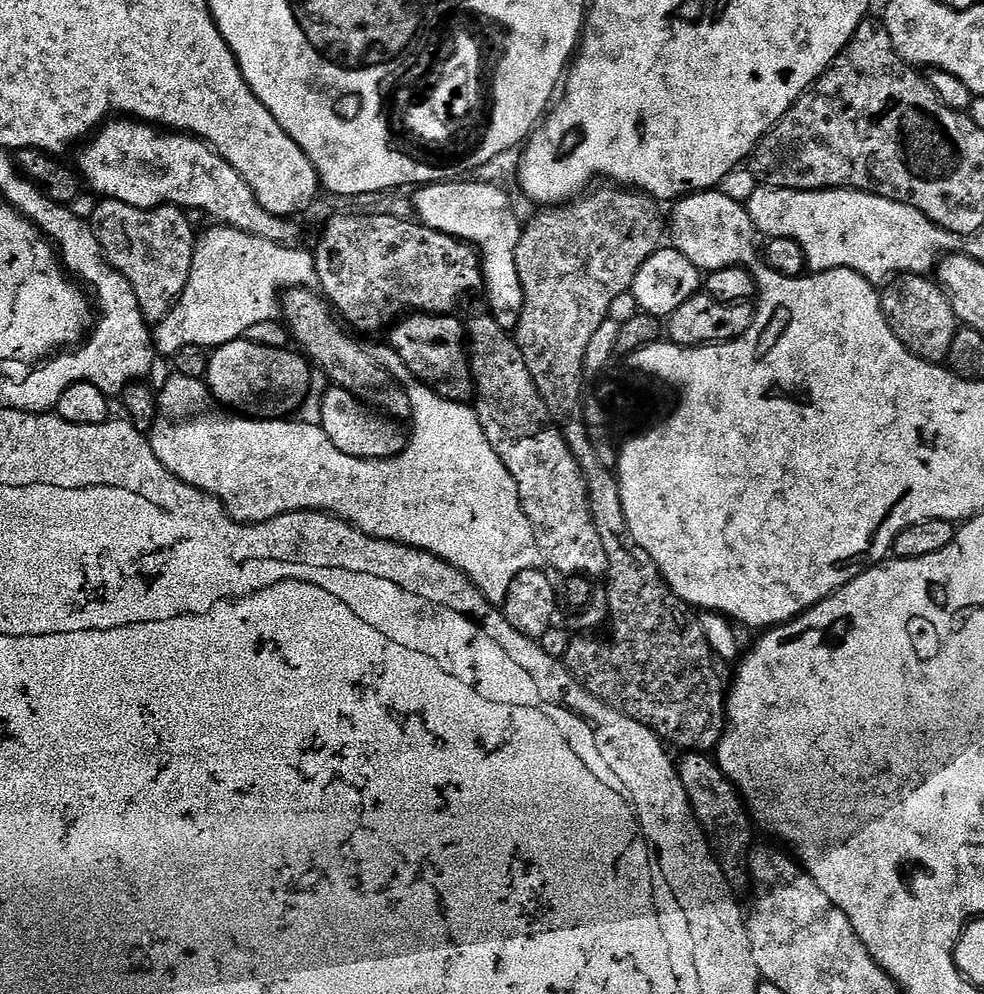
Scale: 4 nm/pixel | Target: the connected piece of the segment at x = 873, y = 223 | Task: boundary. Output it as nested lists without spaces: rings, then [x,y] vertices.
[[[759,187],[754,189],[752,197],[746,200],[748,217],[752,219],[752,225],[756,227],[757,233],[761,237],[771,238],[781,236],[782,238],[796,240],[803,247],[804,256],[808,259],[808,268],[812,272],[825,272],[835,268],[849,268],[873,282],[884,282],[889,278],[895,277],[897,274],[920,274],[920,219],[922,219],[923,215],[918,209],[912,208],[900,200],[891,200],[889,196],[878,196],[875,192],[862,192],[851,188],[829,188],[819,192],[799,192],[793,188]]]

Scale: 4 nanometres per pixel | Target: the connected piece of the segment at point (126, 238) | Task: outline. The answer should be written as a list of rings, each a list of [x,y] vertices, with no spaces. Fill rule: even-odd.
[[[107,198],[101,199],[99,202],[101,204],[96,208],[94,227],[96,237],[100,239],[100,247],[104,250],[104,257],[127,277],[140,300],[140,308],[144,312],[145,320],[149,322],[163,320],[172,307],[176,305],[177,298],[182,294],[182,290],[190,278],[198,232],[192,229],[192,224],[188,221],[189,213],[185,209],[175,206],[135,208],[121,200]]]

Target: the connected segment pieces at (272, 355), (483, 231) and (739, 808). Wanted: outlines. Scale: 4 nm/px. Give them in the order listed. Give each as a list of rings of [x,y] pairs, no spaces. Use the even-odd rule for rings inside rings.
[[[252,338],[235,340],[209,355],[212,357],[208,360],[206,383],[221,405],[237,404],[240,407],[237,409],[264,418],[287,417],[300,408],[312,380],[309,361],[299,351],[296,352],[271,348],[268,344],[255,344]]]
[[[468,178],[465,184],[461,182],[437,182],[419,189],[416,196],[416,212],[419,223],[433,228],[439,232],[445,232],[447,236],[455,236],[457,240],[463,240],[475,246],[482,259],[482,271],[486,292],[488,288],[488,304],[490,315],[492,315],[505,330],[515,329],[522,314],[524,295],[522,294],[522,282],[518,276],[518,262],[516,251],[522,231],[522,220],[516,217],[512,209],[512,200],[496,184],[479,184],[478,181]]]
[[[689,751],[681,756],[684,757],[678,760],[680,781],[684,789],[688,791],[688,798],[692,801],[692,811],[696,813],[696,820],[703,827],[704,835],[712,845],[712,851],[716,853],[725,876],[733,885],[739,886],[743,880],[745,883],[745,860],[753,847],[753,821],[750,819],[750,813],[740,793],[737,792],[735,784],[729,780],[711,755]]]

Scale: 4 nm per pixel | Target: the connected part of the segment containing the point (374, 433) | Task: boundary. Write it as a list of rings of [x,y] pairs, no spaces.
[[[339,386],[329,387],[321,403],[322,422],[320,427],[334,442],[338,450],[351,456],[361,456],[363,460],[389,460],[398,456],[408,446],[409,433],[404,432],[392,420],[379,416],[367,408],[365,401],[354,392]]]

